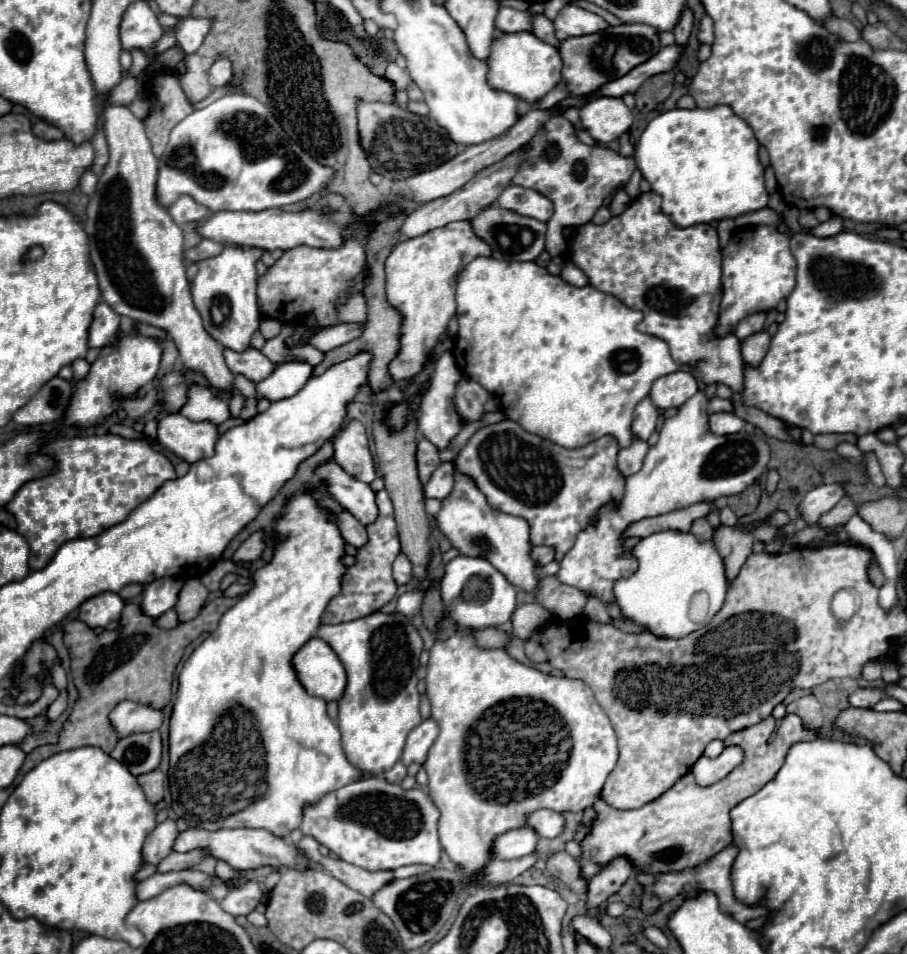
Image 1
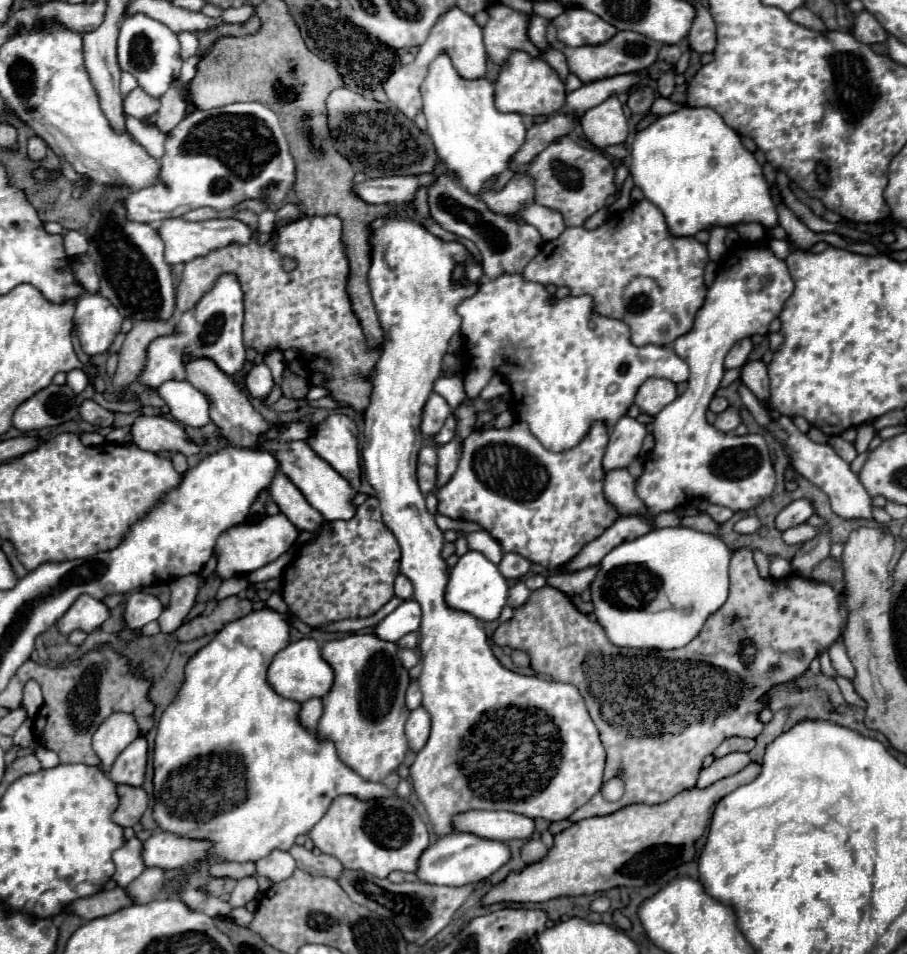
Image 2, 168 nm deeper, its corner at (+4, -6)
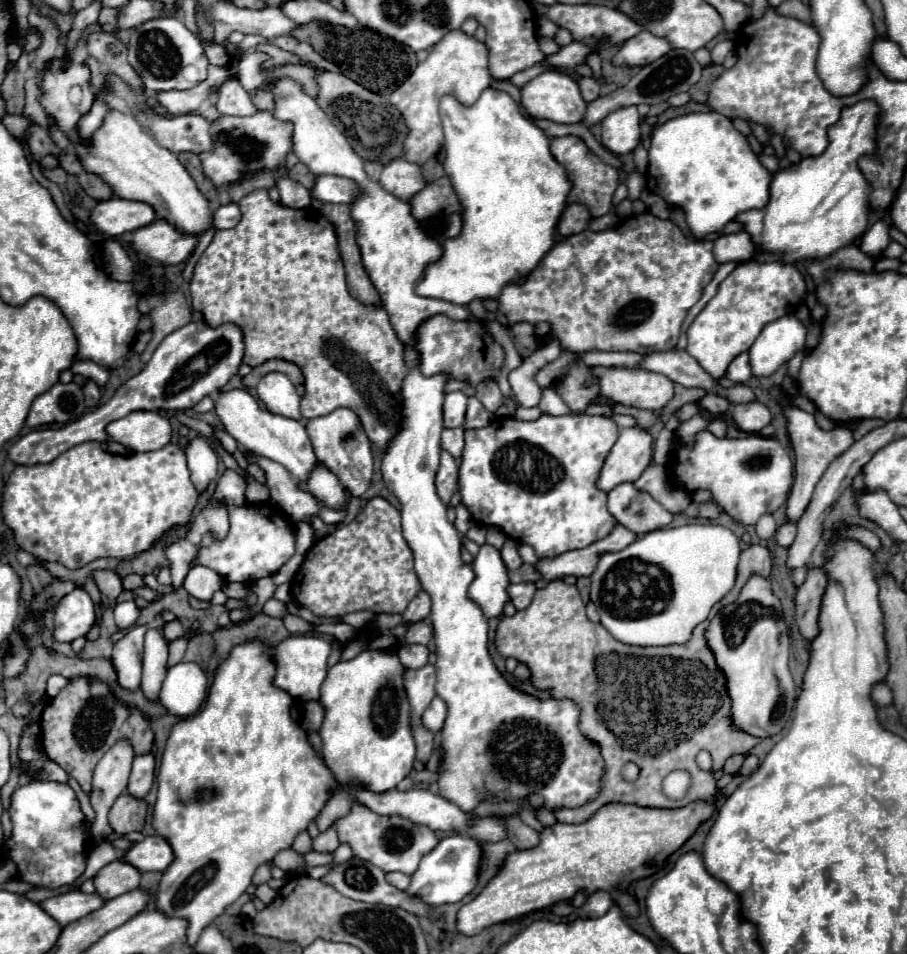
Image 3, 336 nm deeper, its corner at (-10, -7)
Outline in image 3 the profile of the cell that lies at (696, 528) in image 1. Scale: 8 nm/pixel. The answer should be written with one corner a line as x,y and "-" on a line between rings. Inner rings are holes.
622,483
608,493
608,511
620,525
634,533
648,533
672,521
672,513
632,483

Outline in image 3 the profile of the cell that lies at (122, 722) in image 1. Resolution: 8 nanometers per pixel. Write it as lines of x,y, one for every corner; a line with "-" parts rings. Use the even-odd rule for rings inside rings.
118,741
94,769
90,791
90,805
96,811
96,823
90,829
94,841
104,841
112,833
108,825
108,811
128,785
132,761
132,745
128,741

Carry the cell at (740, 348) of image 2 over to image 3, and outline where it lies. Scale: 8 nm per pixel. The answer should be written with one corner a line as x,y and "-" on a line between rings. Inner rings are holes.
742,353
738,355
726,369
726,377
734,383
746,383
750,377
752,377
752,371
750,371
750,363
748,363
748,353

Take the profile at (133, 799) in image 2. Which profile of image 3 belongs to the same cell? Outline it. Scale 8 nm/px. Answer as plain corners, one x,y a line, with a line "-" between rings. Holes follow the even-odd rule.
122,793
108,813
108,823
116,835
142,831
144,819
146,819
146,803
142,799
134,799
128,793

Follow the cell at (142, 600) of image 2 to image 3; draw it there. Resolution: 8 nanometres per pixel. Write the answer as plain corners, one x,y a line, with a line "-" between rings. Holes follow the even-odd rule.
130,629
112,651
112,665
118,675
118,685
128,691
140,687
142,677
142,653
144,653
146,629

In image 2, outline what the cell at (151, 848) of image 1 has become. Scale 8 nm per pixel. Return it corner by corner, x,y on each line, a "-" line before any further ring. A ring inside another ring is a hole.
134,836
120,850
112,854
112,860
116,864
116,872
112,880
118,882
118,886
126,888
132,880
136,880
146,870
146,864
142,864
142,844
144,842

